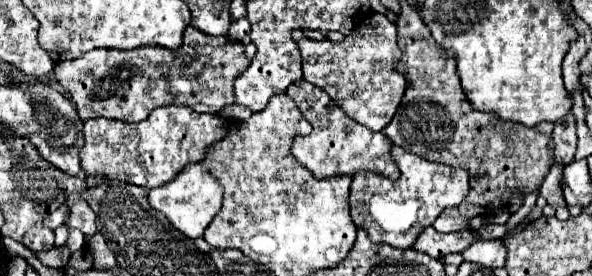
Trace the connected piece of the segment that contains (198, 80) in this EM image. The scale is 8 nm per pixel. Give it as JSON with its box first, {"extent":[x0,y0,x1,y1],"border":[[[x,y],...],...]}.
{"extent":[55,26,249,122],"border":[[[189,26],[183,34],[183,44],[177,50],[167,50],[163,46],[139,46],[133,50],[95,48],[83,54],[81,58],[57,62],[55,78],[73,96],[75,108],[81,120],[103,116],[103,118],[117,118],[125,122],[141,122],[155,108],[169,106],[169,104],[183,104],[193,108],[199,114],[217,114],[221,108],[235,102],[234,80],[249,66],[249,60],[245,58],[243,50],[245,48],[241,42],[235,42],[235,40],[231,42],[225,36],[213,38]]]}

